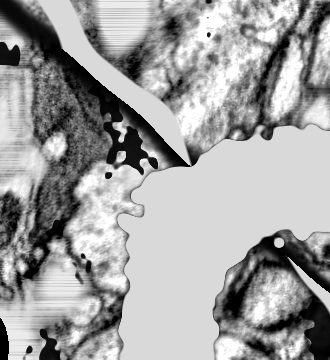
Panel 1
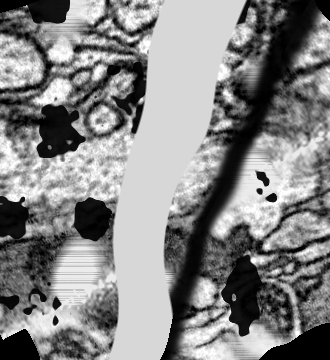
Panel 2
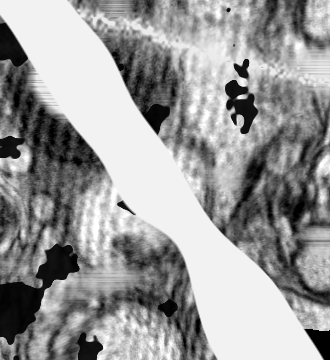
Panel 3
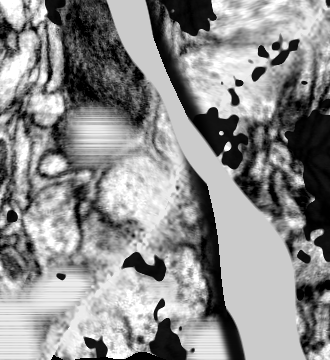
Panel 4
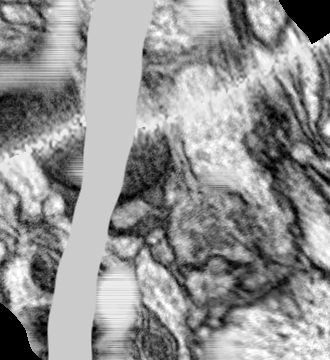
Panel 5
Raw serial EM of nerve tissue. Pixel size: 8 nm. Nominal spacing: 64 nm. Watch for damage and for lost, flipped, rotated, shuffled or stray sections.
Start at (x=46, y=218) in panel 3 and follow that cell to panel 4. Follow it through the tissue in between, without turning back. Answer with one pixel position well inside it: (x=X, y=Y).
(x=53, y=165)

